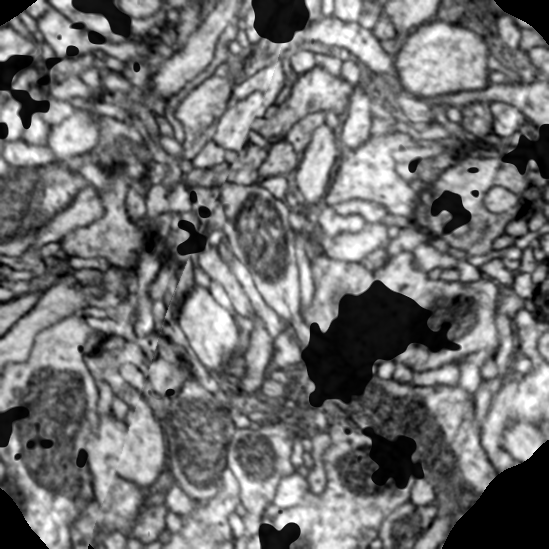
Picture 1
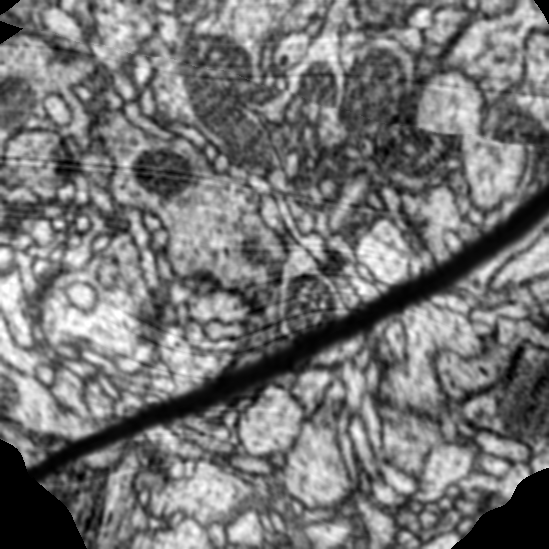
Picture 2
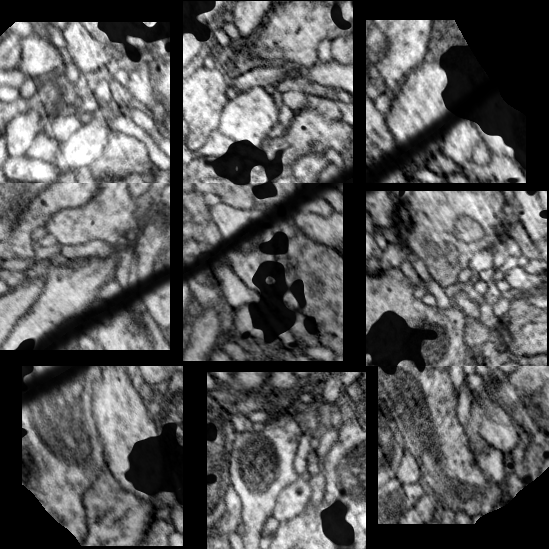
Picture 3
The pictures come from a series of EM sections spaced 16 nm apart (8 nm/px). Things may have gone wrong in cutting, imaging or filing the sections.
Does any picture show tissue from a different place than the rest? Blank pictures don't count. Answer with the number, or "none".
none

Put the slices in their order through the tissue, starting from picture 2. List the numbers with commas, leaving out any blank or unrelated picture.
2, 3, 1

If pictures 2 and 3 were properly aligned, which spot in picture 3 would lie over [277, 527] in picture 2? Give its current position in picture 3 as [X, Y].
[221, 33]

